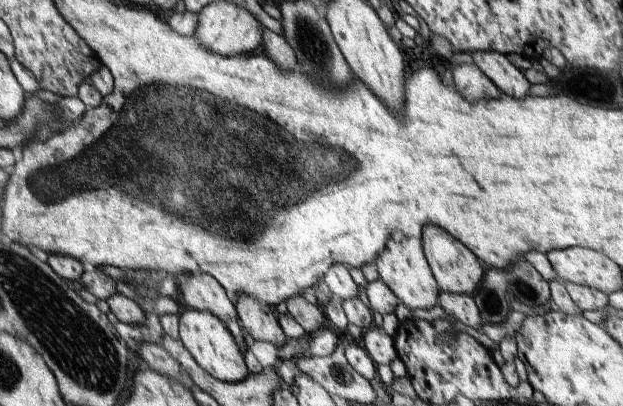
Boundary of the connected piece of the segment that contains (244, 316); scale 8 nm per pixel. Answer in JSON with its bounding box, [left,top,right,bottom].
[235,294,286,347]

